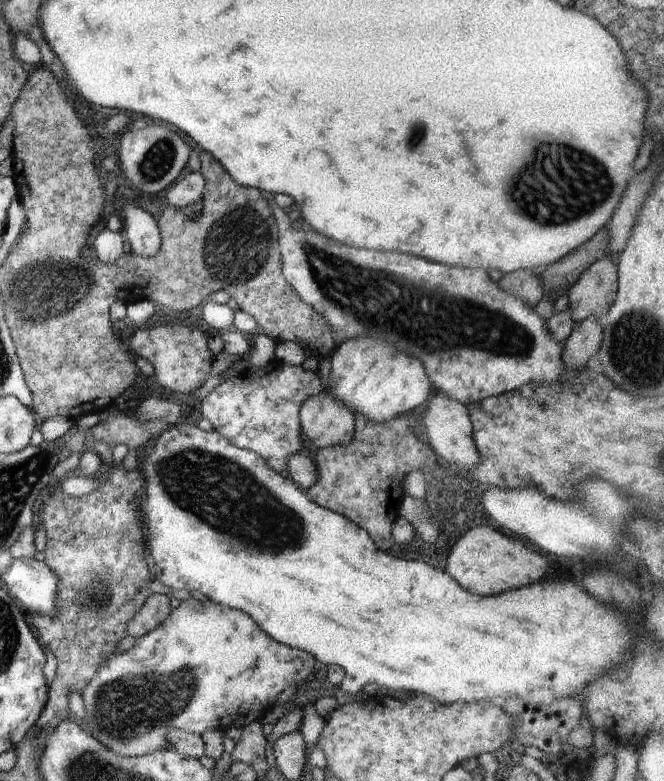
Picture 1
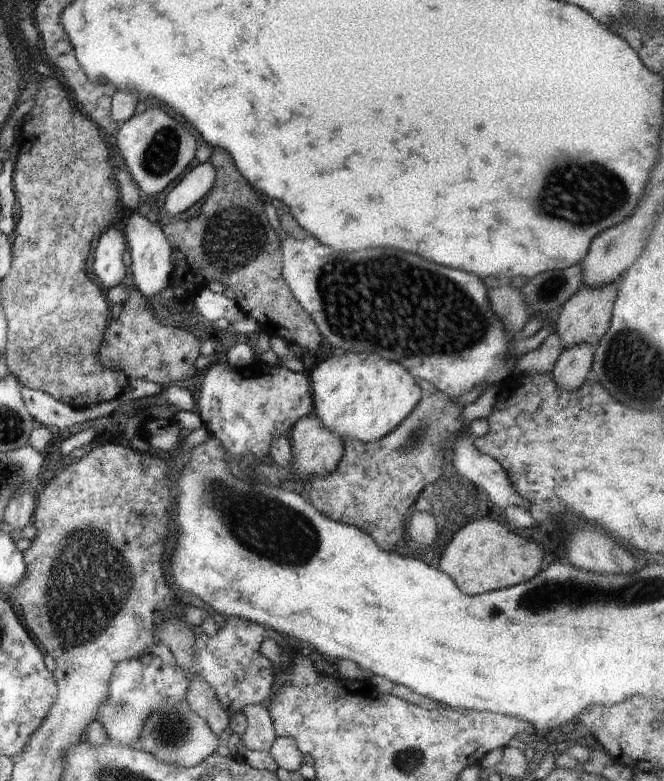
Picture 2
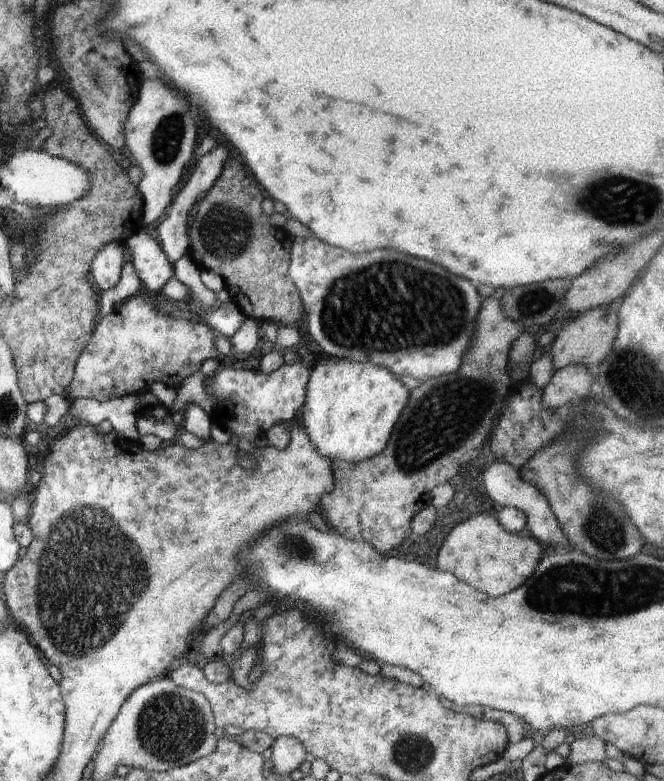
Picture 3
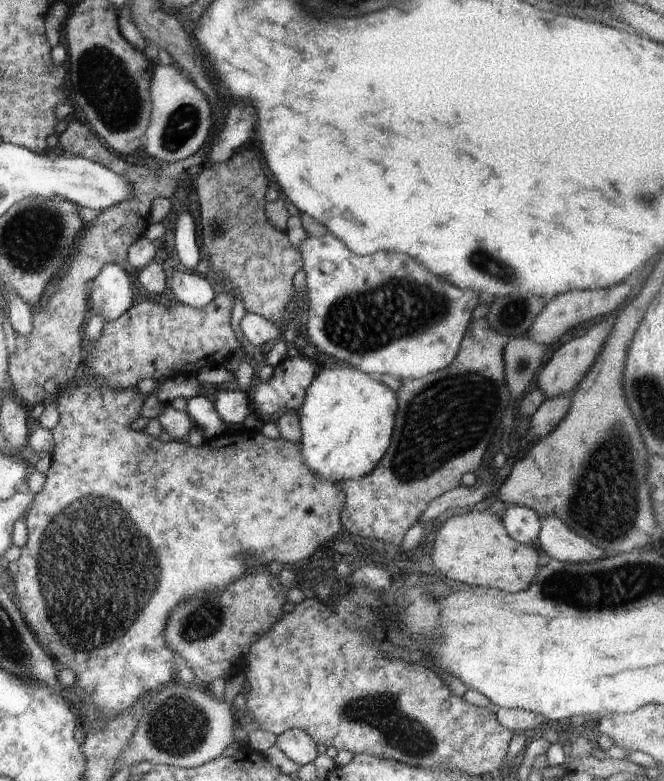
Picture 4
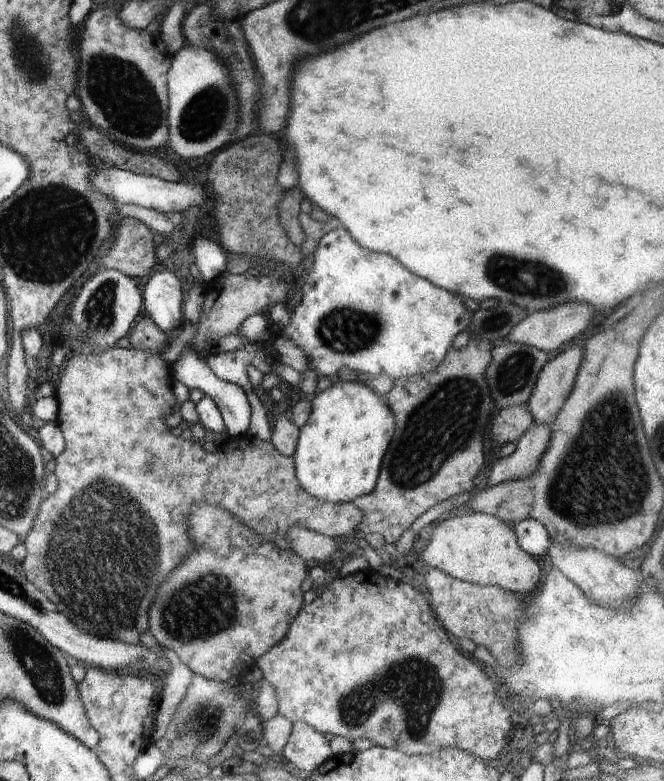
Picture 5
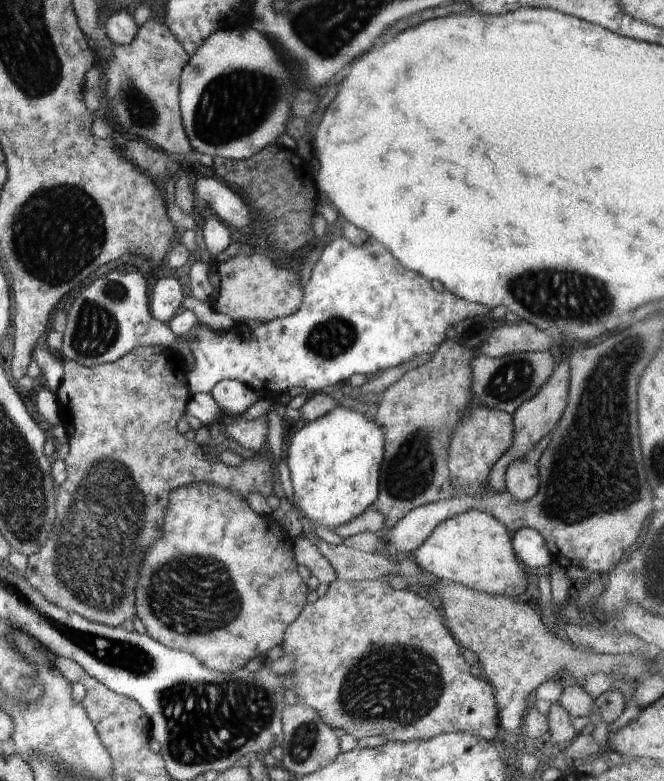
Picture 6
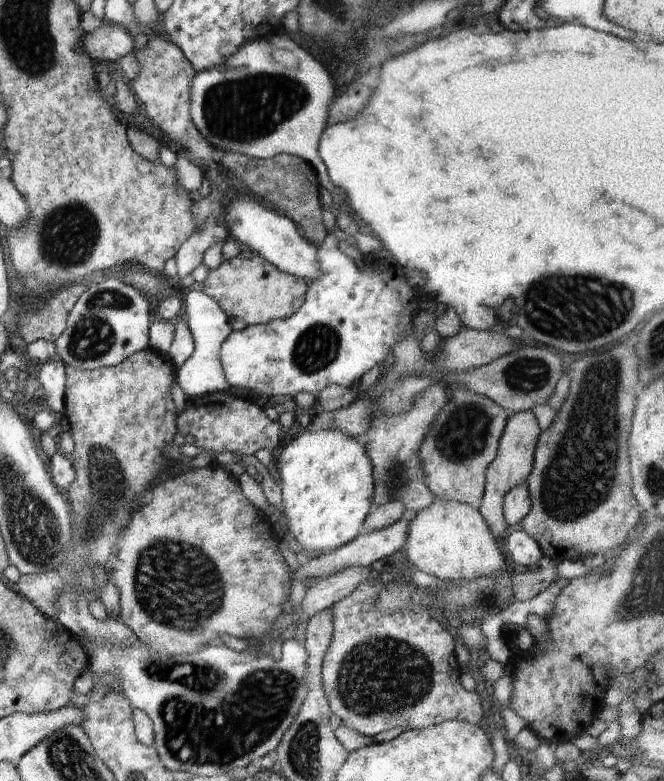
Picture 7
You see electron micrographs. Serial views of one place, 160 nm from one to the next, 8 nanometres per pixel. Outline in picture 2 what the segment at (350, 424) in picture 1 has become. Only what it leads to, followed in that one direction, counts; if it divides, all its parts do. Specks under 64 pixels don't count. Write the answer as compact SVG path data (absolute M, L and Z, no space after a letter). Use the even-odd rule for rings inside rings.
M316 414L300 419L290 430L289 440L291 442L292 456L287 467L279 464L259 466L259 476L270 485L280 486L288 480L302 481L308 486L314 477L325 477L334 472L343 455L344 445L341 437L327 428L324 428L317 419Z

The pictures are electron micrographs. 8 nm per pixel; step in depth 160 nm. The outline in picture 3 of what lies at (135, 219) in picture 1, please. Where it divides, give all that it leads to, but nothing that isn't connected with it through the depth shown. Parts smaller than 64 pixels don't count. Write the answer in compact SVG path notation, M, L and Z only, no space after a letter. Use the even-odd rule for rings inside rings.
M137 225L136 232L124 240L130 249L129 259L141 280L143 289L160 292L175 274L175 265L167 258L161 246L150 238L146 228Z

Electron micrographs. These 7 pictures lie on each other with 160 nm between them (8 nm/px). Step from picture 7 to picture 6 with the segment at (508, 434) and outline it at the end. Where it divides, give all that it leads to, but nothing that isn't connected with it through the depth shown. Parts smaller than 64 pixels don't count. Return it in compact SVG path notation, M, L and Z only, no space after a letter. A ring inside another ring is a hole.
M564 361L556 364L552 376L546 384L528 402L521 404L512 414L513 416L513 441L507 451L491 466L489 472L490 492L501 493L506 491L505 474L513 462L526 459L526 452L530 452L542 437L546 436L556 426L566 408L567 396L569 395L569 362Z

